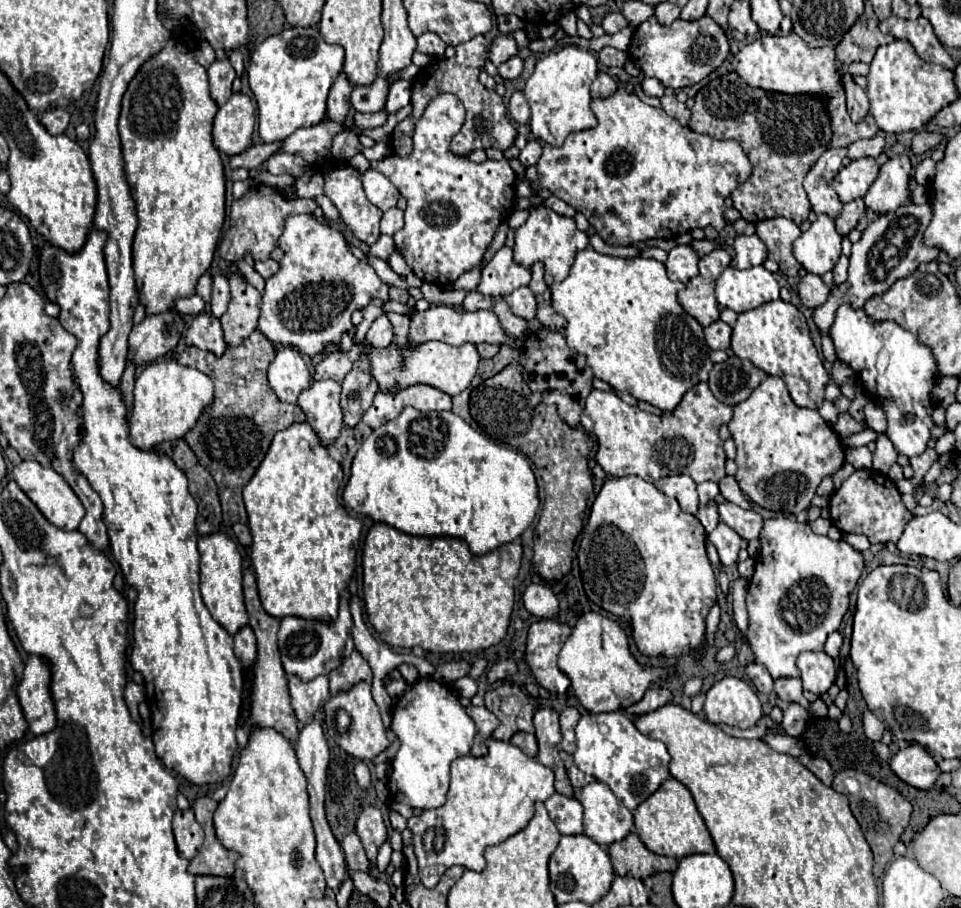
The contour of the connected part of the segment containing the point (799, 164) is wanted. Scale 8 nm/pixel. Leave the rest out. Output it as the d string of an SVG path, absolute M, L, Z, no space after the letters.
M725 73L695 95L689 127L721 141L733 139L747 153L753 171L733 193L733 207L749 223L773 217L787 217L801 225L811 203L803 189L803 179L811 165L831 145L831 119L819 95L785 95L749 87L737 73Z

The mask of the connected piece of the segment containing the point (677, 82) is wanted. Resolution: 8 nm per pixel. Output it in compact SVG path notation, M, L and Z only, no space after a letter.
M707 15L697 21L677 19L669 27L659 25L655 17L651 17L635 27L627 55L645 73L645 77L659 79L663 87L683 89L699 83L711 71L721 67L729 55L729 41L723 29Z

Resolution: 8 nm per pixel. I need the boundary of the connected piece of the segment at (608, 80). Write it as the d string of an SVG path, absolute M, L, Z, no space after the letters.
M601 71L591 85L591 97L593 99L595 97L609 97L611 93L615 93L615 89L617 89L617 83L613 81L613 77L609 77L605 71Z

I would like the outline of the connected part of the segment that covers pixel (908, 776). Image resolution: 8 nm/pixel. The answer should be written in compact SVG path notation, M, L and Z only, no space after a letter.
M917 743L897 753L891 759L891 769L899 779L917 789L931 789L941 773L929 751Z

